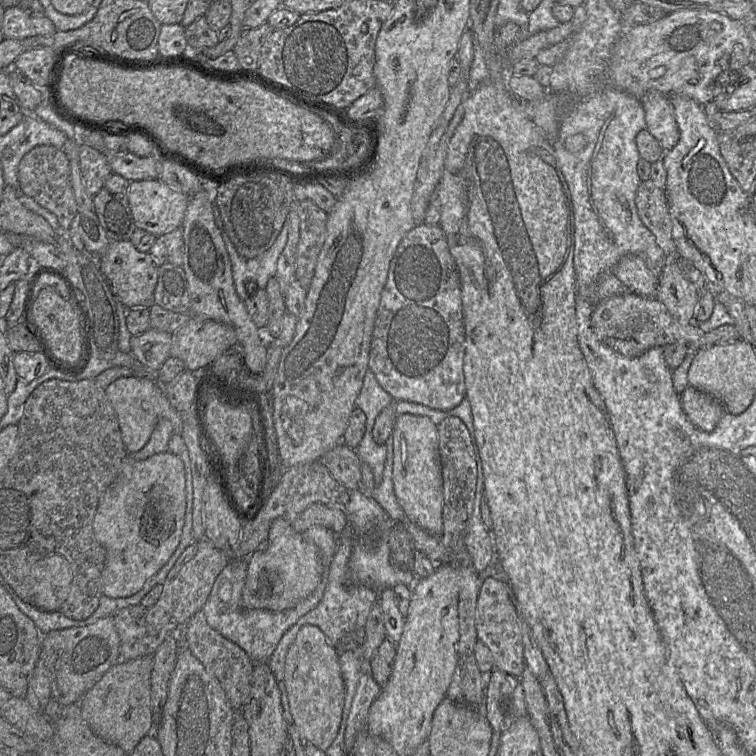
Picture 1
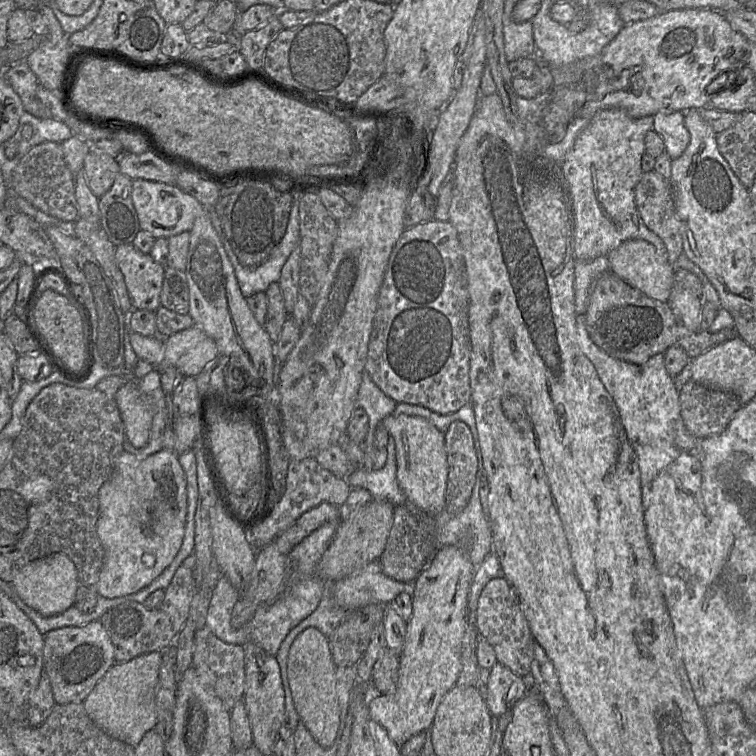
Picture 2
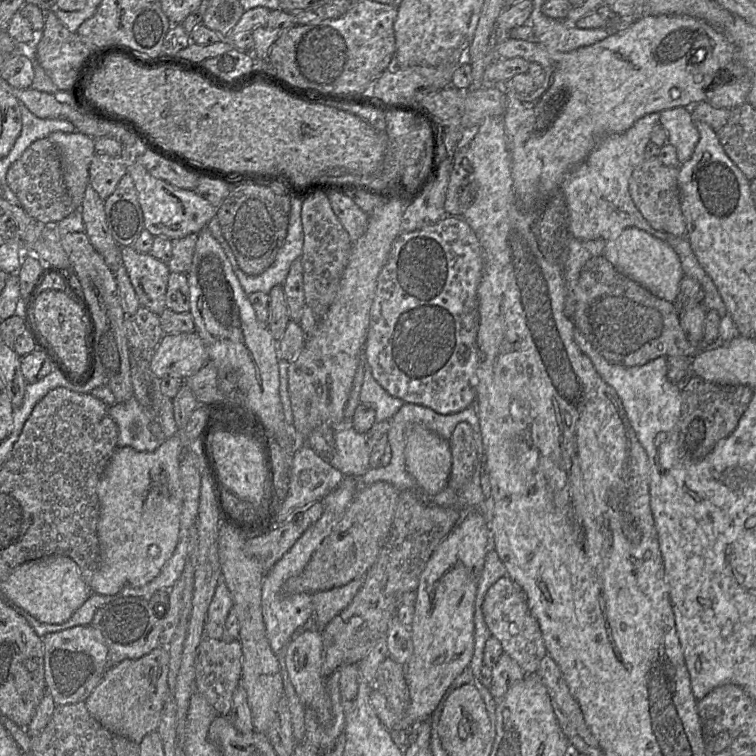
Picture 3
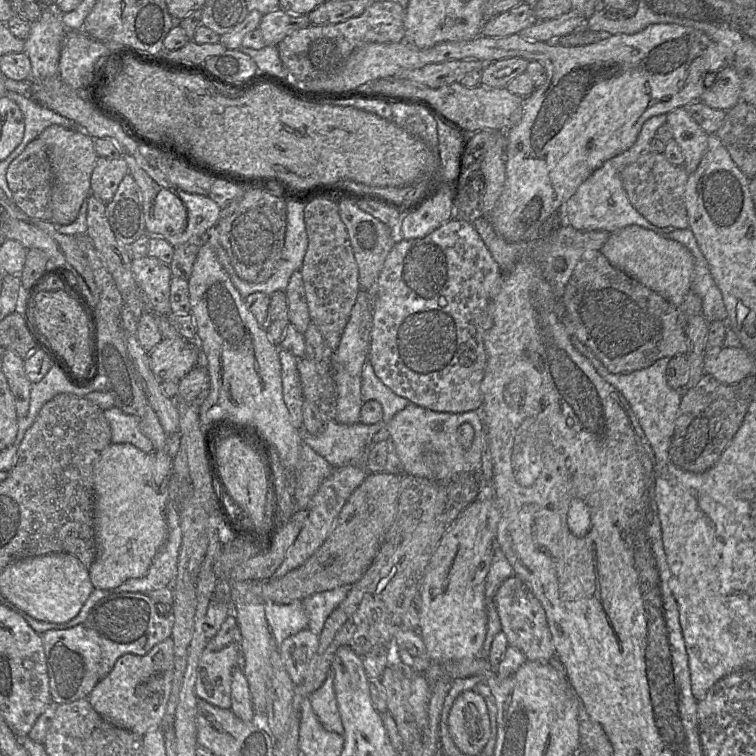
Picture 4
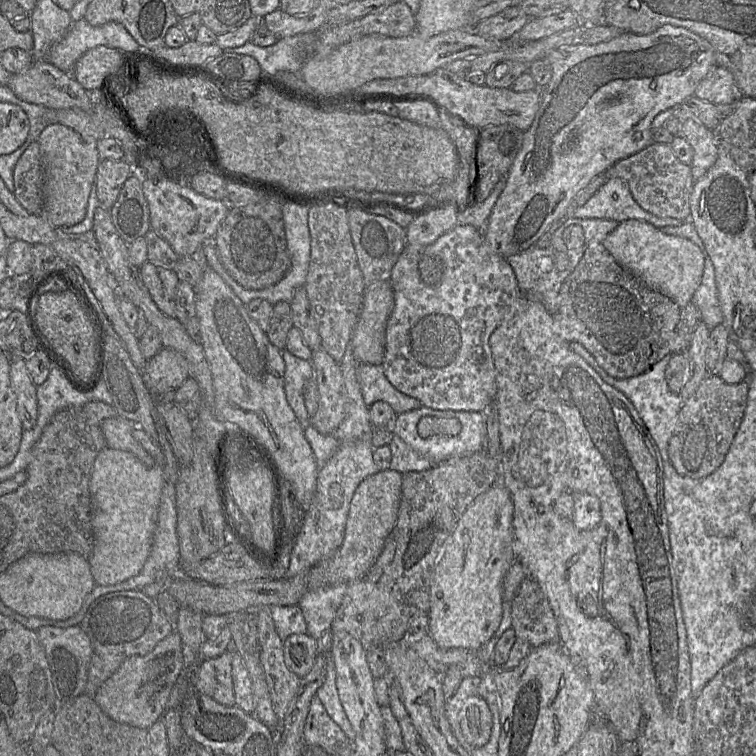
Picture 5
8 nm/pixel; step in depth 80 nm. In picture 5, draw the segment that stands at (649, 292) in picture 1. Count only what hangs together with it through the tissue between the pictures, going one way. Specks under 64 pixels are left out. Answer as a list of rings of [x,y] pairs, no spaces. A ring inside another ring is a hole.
[[[627,220],[620,223],[602,244],[623,268],[646,287],[673,300],[680,309],[691,302],[701,284],[704,256],[699,247],[688,239],[664,234],[643,221]]]

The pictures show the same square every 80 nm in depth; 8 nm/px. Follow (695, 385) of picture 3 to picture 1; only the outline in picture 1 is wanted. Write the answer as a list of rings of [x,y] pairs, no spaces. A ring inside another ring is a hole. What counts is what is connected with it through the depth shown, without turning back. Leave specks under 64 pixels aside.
[[[690,385],[680,393],[680,402],[690,422],[704,432],[714,430],[722,416],[728,413],[715,397]]]

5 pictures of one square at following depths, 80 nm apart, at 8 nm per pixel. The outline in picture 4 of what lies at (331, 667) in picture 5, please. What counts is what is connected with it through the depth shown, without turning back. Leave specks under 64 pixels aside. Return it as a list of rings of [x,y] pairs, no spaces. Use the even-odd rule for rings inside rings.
[[[331,669],[324,684],[309,696],[311,707],[327,731],[345,734],[335,694],[335,673]]]

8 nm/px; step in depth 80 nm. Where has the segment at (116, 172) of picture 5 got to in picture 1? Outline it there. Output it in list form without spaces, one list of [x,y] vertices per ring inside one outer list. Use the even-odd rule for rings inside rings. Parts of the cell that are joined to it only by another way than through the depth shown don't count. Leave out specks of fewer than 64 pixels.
[[[81,143],[79,165],[88,194],[95,196],[112,173],[107,157],[93,147]]]

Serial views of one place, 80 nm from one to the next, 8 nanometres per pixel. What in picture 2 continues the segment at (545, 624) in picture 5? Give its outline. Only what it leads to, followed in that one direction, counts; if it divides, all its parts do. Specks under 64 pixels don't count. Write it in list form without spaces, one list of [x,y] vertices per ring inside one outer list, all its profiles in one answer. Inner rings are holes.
[[[493,578],[485,585],[478,600],[476,627],[493,647],[497,662],[521,677],[530,677],[535,639],[517,594],[506,578]]]

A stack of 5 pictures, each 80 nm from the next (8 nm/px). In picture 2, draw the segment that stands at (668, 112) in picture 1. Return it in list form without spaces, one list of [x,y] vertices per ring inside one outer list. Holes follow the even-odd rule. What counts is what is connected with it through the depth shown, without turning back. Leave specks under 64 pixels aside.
[[[658,112],[653,119],[653,130],[662,137],[665,152],[672,160],[680,157],[690,141],[690,134],[684,125],[684,112]]]

